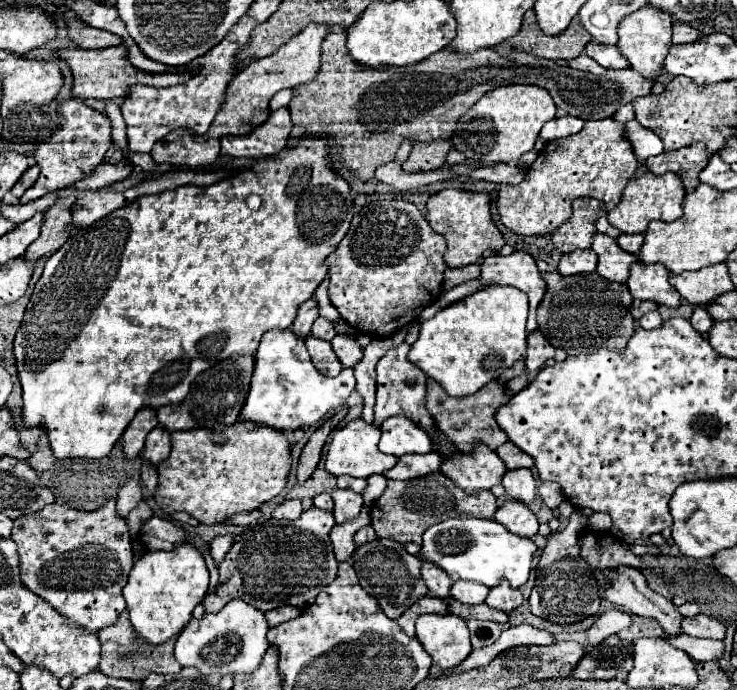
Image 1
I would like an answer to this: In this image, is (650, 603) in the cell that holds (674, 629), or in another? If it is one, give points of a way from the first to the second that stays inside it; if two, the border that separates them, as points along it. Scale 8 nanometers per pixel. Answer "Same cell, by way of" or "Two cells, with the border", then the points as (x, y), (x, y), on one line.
Same cell, by way of (659, 615)

